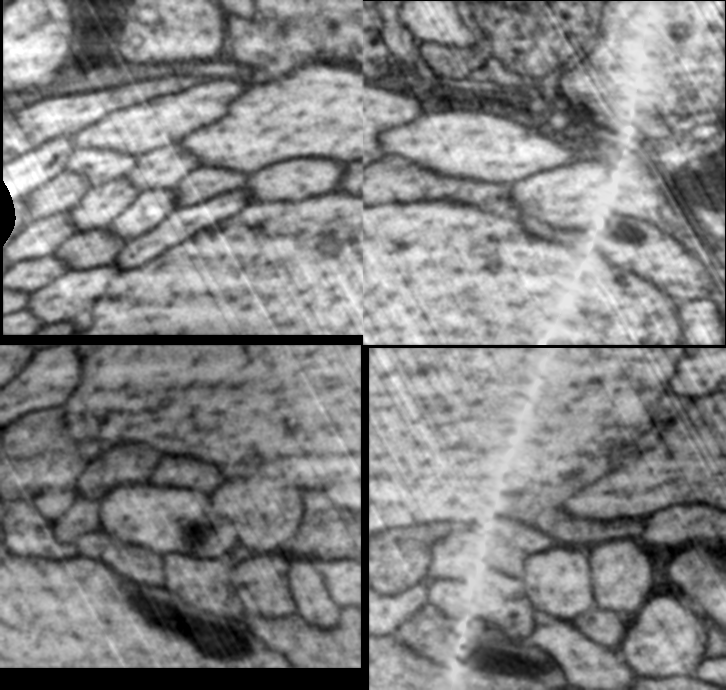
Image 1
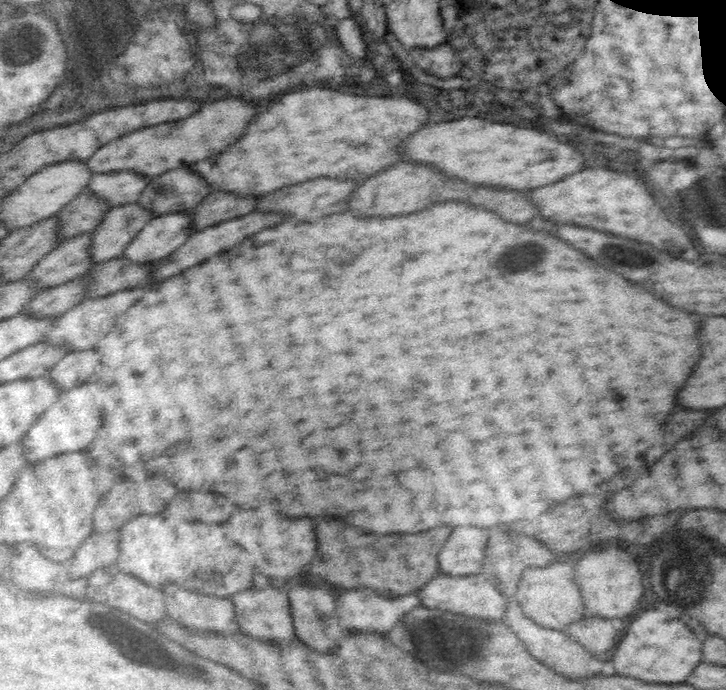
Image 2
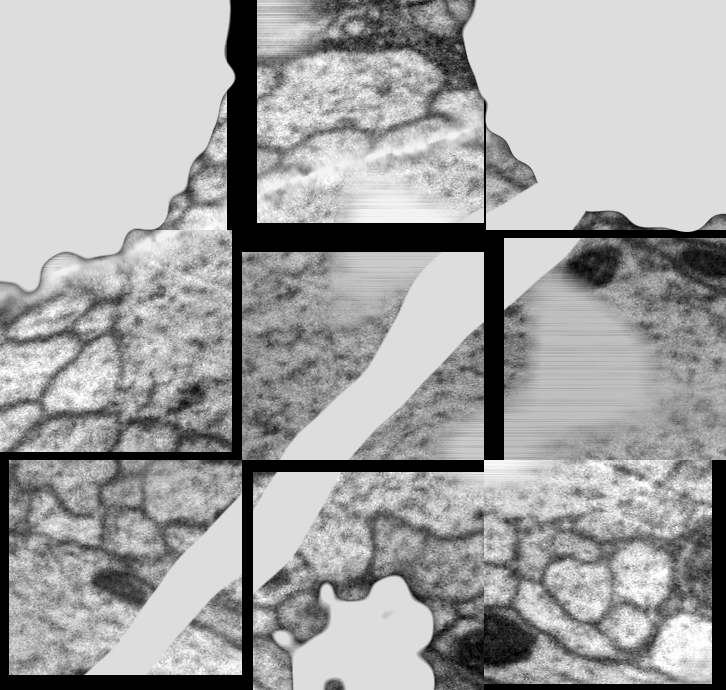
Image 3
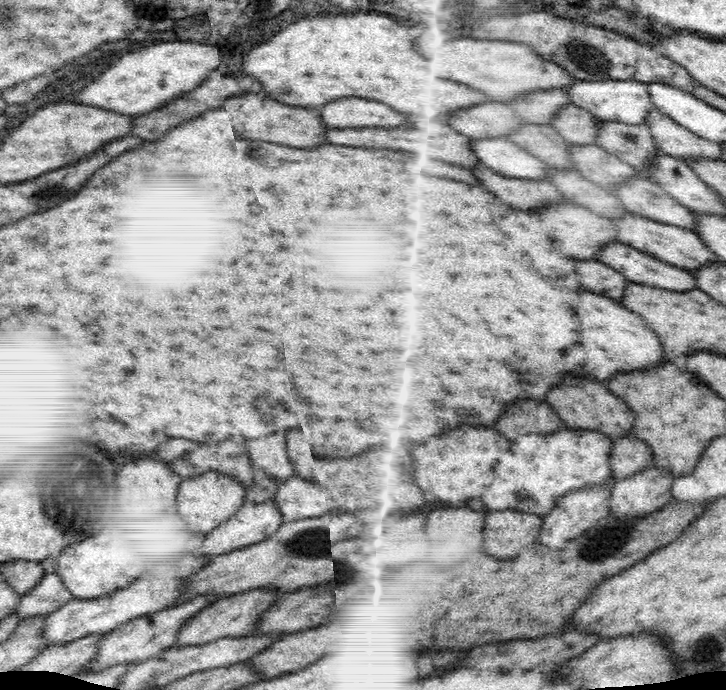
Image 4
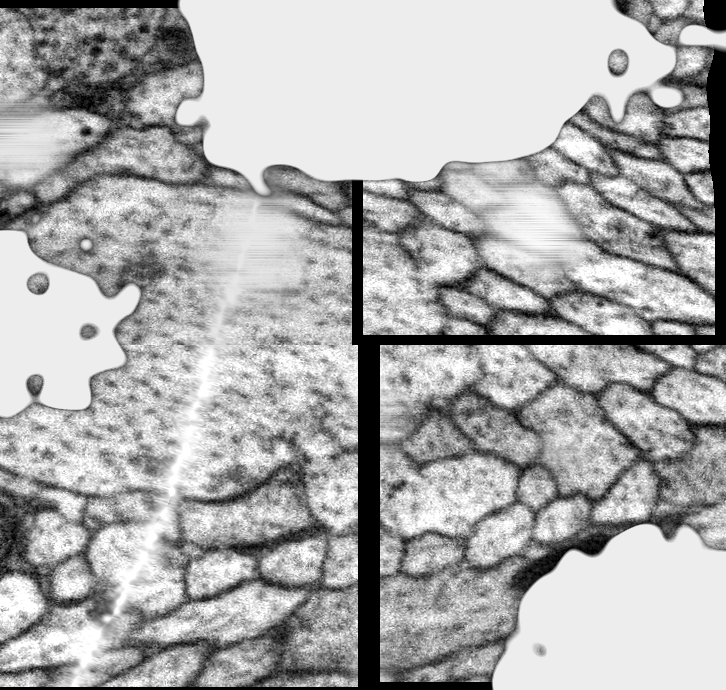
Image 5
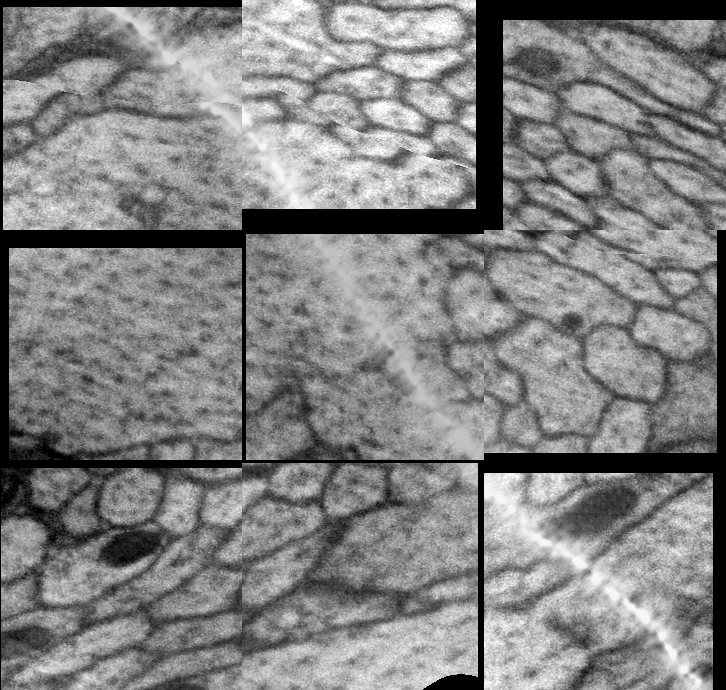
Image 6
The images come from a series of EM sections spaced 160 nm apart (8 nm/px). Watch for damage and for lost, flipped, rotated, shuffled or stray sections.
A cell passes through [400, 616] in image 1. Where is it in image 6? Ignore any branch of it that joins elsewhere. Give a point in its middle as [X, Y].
[298, 479]

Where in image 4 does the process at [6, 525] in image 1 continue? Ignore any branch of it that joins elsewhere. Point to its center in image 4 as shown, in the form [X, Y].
[717, 475]

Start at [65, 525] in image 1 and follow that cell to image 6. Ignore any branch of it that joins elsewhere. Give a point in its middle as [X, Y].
[519, 424]

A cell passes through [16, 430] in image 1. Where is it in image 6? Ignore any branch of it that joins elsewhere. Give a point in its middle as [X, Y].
[566, 402]

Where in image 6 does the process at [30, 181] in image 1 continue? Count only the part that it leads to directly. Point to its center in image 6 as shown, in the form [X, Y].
[524, 101]

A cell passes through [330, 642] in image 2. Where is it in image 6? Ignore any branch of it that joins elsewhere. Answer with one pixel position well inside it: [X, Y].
[355, 488]

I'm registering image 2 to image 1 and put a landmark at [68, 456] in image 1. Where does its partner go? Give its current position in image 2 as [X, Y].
[71, 508]

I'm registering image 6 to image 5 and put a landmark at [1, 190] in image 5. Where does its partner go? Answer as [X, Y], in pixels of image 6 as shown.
[16, 128]

